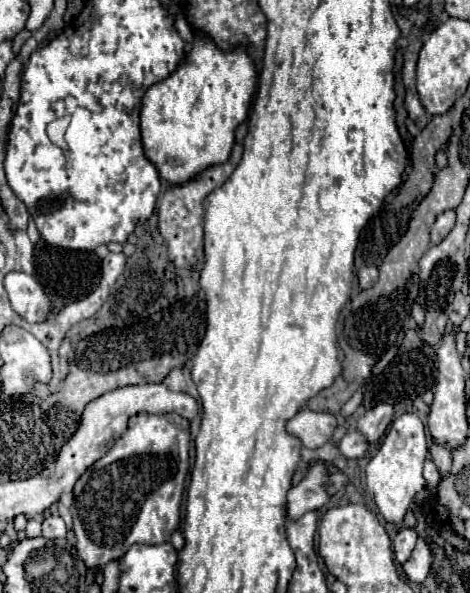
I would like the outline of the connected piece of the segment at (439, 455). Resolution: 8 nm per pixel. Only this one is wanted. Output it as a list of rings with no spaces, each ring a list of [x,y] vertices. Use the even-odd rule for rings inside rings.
[[[433,442],[433,446],[429,446],[429,452],[431,452],[431,458],[433,458],[433,462],[435,462],[435,466],[437,466],[441,478],[449,476],[449,468],[451,468],[451,452],[449,452],[447,448],[443,448],[443,446],[437,446],[435,442]]]

